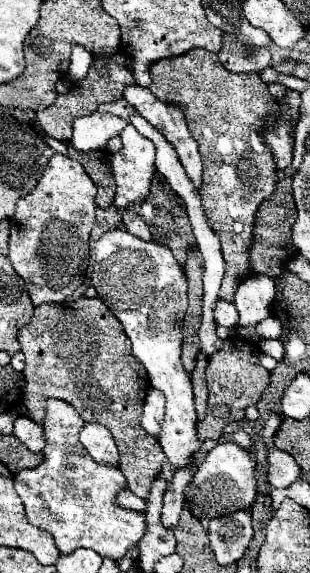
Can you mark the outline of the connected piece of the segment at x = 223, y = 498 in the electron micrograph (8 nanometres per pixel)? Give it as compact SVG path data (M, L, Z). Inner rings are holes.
M222 442L212 448L198 466L186 498L186 508L200 520L212 520L238 510L248 510L256 498L256 462L236 442Z

